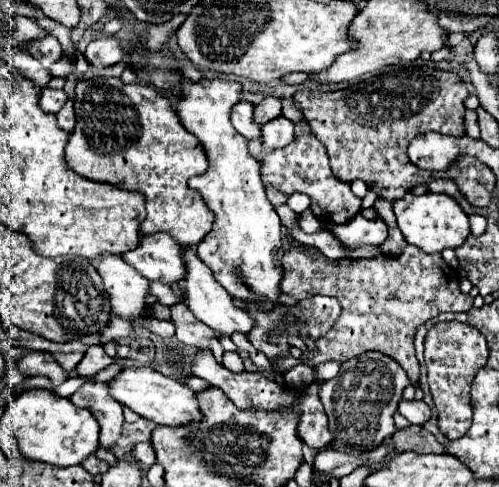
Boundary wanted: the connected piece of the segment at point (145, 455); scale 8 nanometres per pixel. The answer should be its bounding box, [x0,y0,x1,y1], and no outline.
[131,443,155,467]

